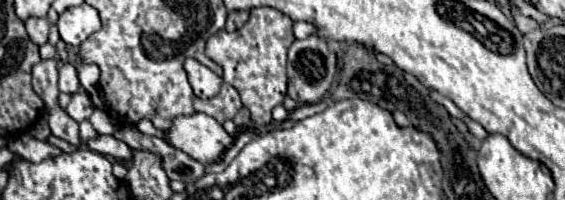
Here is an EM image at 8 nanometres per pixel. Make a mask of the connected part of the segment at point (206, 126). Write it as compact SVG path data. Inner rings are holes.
M202 112L174 118L172 126L164 130L164 134L176 150L182 150L202 164L216 162L234 142L234 138L226 134L216 118Z

